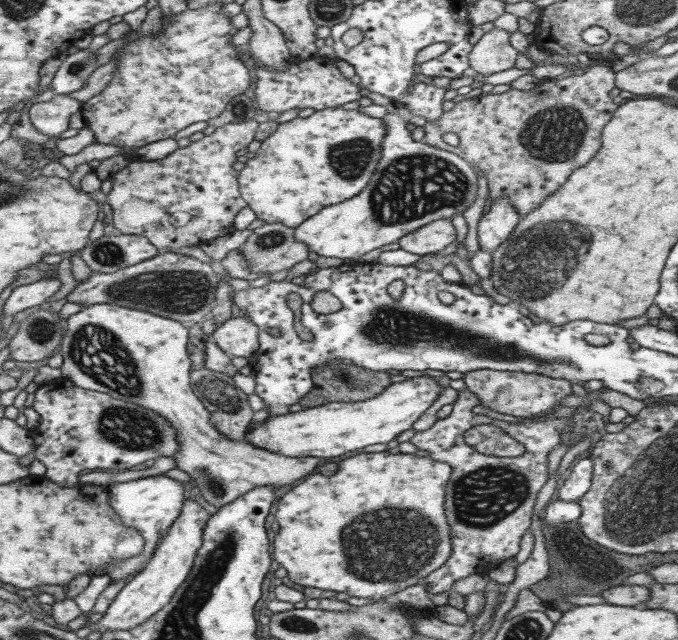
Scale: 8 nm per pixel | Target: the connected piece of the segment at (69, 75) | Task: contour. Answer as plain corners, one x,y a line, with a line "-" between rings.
89,49
68,54
52,79
53,92
66,95
86,86
91,74
100,66
96,60
96,52

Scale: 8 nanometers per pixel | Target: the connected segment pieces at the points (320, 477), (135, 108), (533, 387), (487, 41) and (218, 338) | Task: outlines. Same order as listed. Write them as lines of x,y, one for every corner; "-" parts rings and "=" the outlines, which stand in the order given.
380,448
375,453
367,454
364,452
340,460
337,462
337,466
338,469
331,476
325,476
320,471
314,474
310,473
303,482
300,481
297,486
294,486
277,500
276,522
278,522
280,530
274,538
274,558
281,566
281,573
287,574
292,582
300,584
300,586
345,592
350,596
356,596
356,598
373,598
378,601
380,599
392,599
396,592
422,582
425,576
445,564
453,549
451,528
448,520
446,520
446,510
444,510
445,490
452,472
452,467
448,463
430,457
416,456
416,454
390,454
390,452
=
212,3
200,9
186,9
180,14
175,14
167,20
162,20
163,32
157,35
140,37
135,41
129,42
122,49
114,54
117,60
117,68
113,74
112,80
106,85
106,88
93,96
90,100
83,102
80,108
80,113
83,116
83,121
86,126
92,129
96,140
100,144
112,144
112,146
120,146
135,150
137,147
146,146
148,143
158,142
160,139
168,139
186,126
194,124
194,122
204,122
214,117
217,117
225,108
226,105
234,98
241,95
250,86
250,74
246,65
240,59
241,48
235,47
231,40
232,37
239,32
233,25
230,25
232,16
226,16
225,12
221,12
224,3
=
480,369
464,374
462,378
469,392
476,395
480,404
500,414
520,418
532,418
535,415
561,405
561,401
572,395
571,382
538,375
537,373
503,372
=
494,28
485,33
480,41
473,46
469,54
472,70
490,76
502,70
514,68
518,51
510,45
510,34
507,31
=
248,317
231,318
215,328
211,335
216,343
231,357
251,357
259,350
258,327

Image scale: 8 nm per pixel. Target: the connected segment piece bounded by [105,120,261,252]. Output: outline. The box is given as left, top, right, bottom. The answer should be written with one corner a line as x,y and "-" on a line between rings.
254,120
224,124
201,140
192,141
184,148
177,148
166,158
131,159
126,167
110,177
112,189
107,194
105,203
108,219
122,234
145,236
160,252
184,246
196,246
200,242
206,242
207,239
231,235
235,231
236,214
247,206
239,191
239,172
232,167
232,164
236,161
236,152
244,150
255,139
260,125

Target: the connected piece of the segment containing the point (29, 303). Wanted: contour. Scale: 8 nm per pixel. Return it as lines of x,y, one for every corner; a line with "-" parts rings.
44,278
40,281
15,287
3,304
3,316
12,316
26,310
26,308
42,304
52,294
58,292
60,286
61,283
57,278

